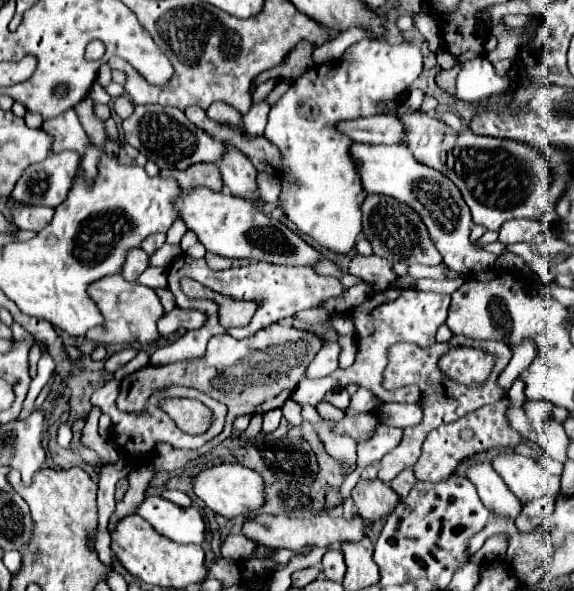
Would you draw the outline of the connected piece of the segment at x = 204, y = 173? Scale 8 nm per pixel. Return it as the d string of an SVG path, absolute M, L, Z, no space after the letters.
M194 164L186 170L164 170L164 178L174 178L182 190L194 188L194 186L206 186L214 192L222 190L222 176L218 170L218 164Z

